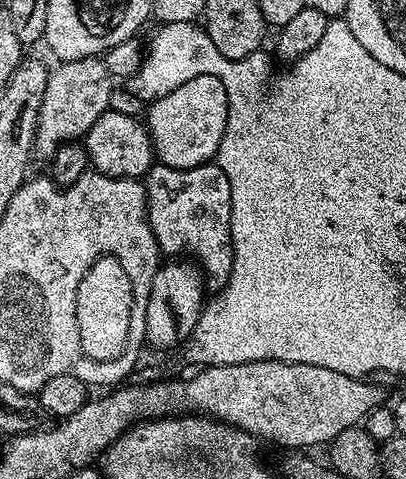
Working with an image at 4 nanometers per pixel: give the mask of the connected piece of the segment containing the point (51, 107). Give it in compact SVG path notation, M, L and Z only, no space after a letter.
M85 57L75 61L63 61L55 66L55 69L51 68L47 72L44 97L40 99L38 108L38 126L34 129L33 152L37 156L39 153L43 159L53 157L54 152L66 142L85 138L92 123L96 123L96 119L100 119L100 115L111 108L110 82L112 82L112 76L106 68L105 60L98 57Z

